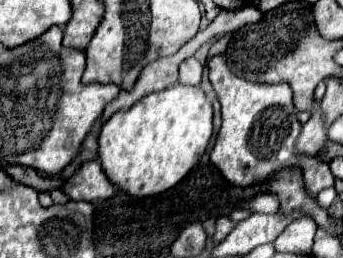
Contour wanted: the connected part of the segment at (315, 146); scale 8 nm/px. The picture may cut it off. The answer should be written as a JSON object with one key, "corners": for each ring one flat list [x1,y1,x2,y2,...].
{"corners":[[313,112,295,142,295,150,301,156,317,156,317,152,325,146,325,142,327,142,327,134,323,130,323,120,319,112]]}

